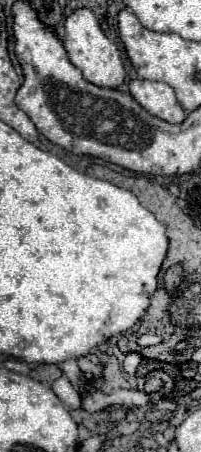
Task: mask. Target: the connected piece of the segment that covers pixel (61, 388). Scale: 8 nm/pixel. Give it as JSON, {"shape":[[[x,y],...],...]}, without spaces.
{"shape":[[[60,376],[60,378],[52,384],[52,390],[56,392],[56,396],[58,396],[70,410],[82,408],[82,398],[80,398],[80,394],[72,388],[72,384],[68,382],[66,376]]]}

